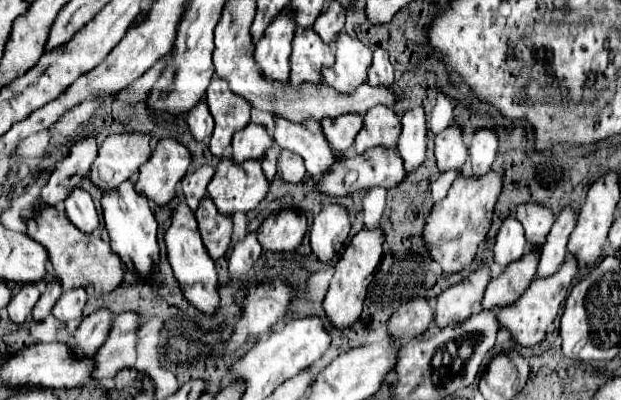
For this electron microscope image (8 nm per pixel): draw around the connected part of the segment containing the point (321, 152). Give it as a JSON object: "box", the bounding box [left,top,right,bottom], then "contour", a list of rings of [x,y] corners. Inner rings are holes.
{"box":[274,116,338,178],"contour":[[[278,116],[274,120],[276,120],[274,142],[284,150],[302,156],[308,176],[312,178],[324,176],[338,162],[334,150],[330,150],[326,136],[322,136],[320,122],[314,120],[290,122]]]}

